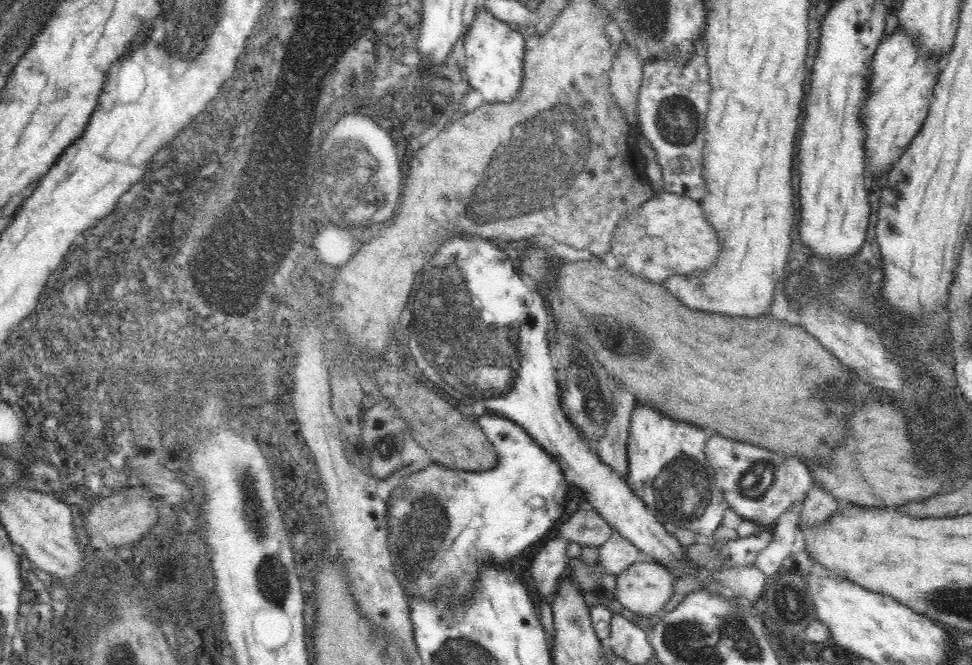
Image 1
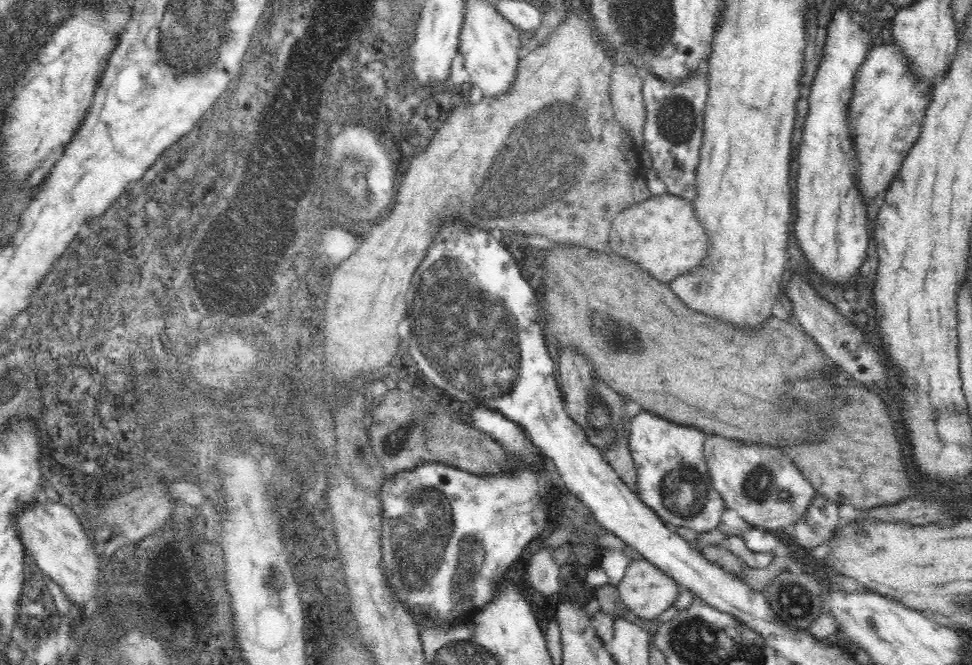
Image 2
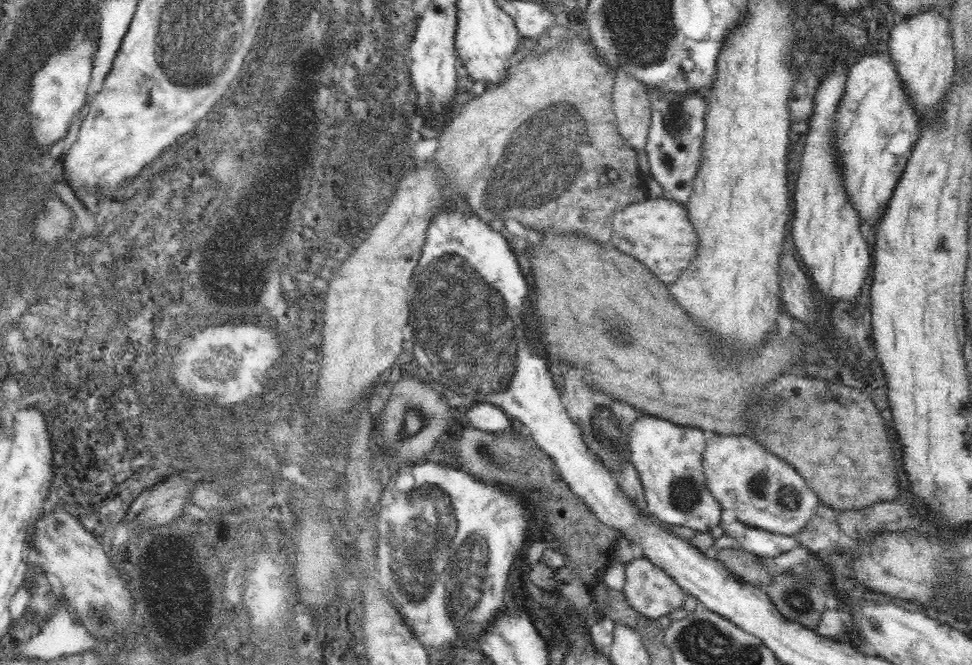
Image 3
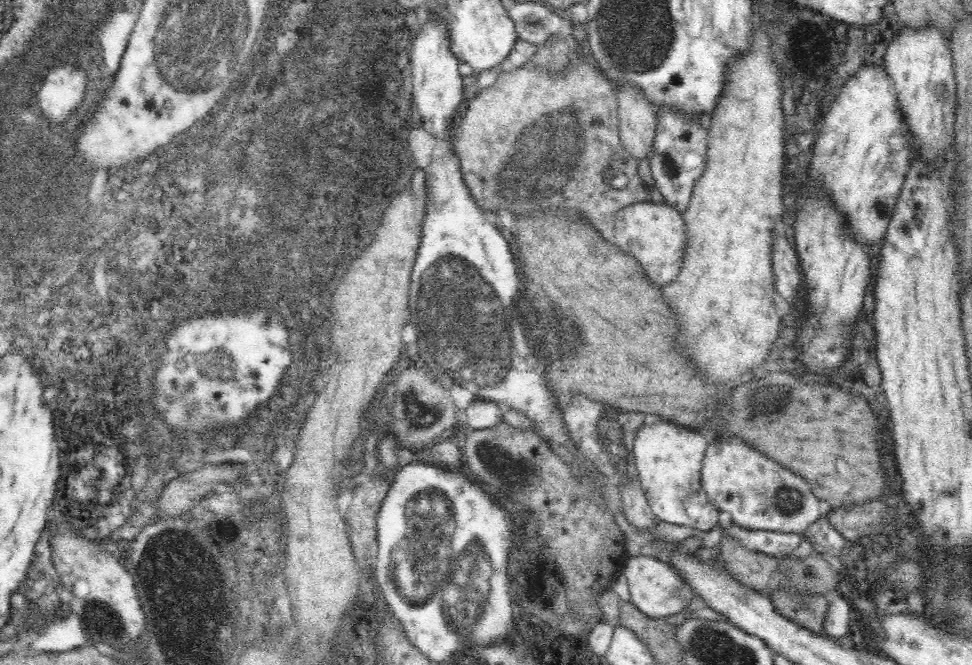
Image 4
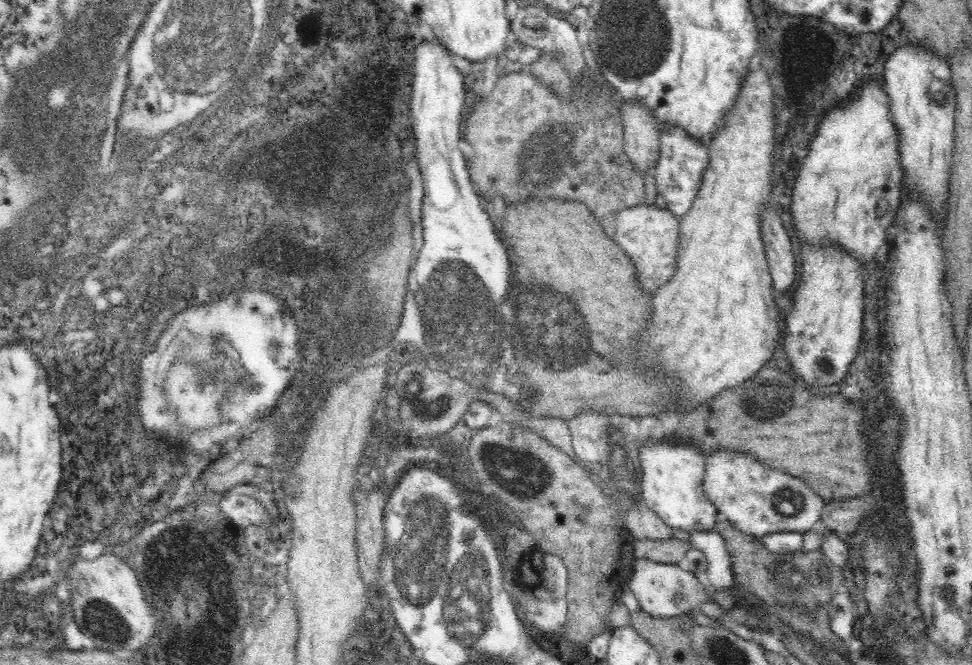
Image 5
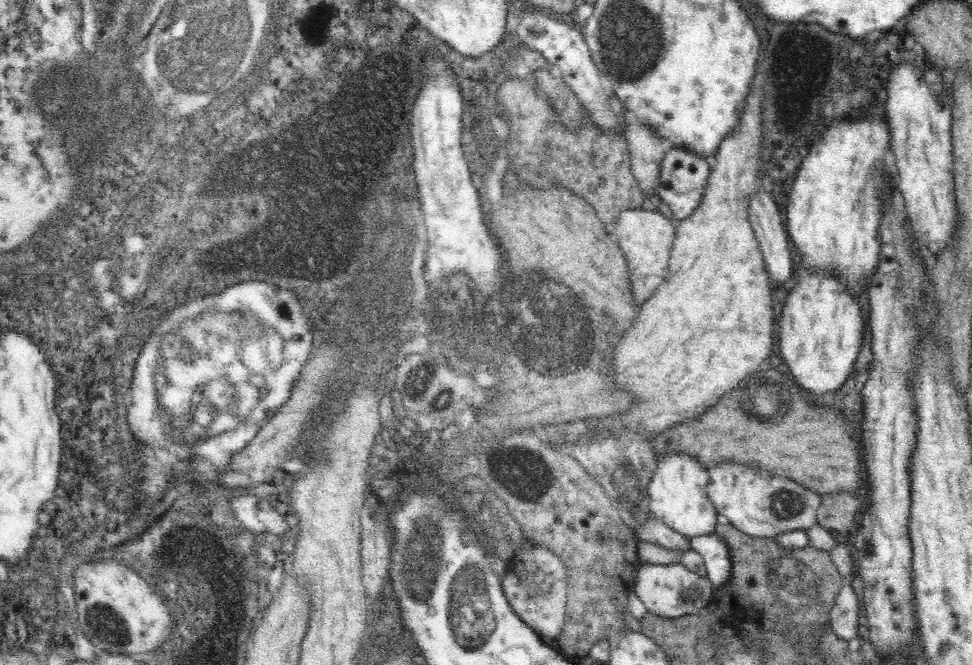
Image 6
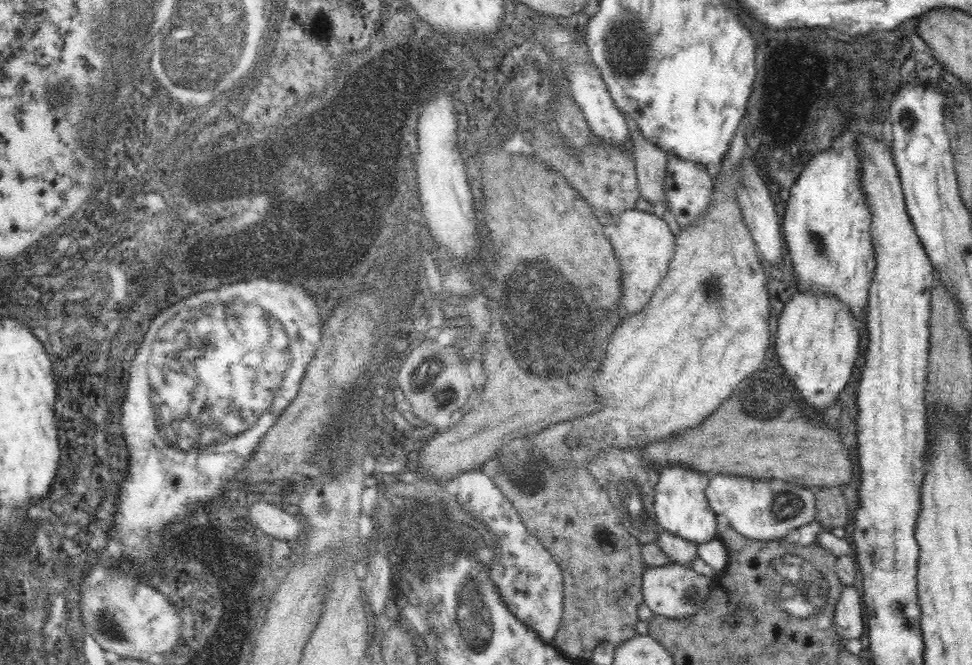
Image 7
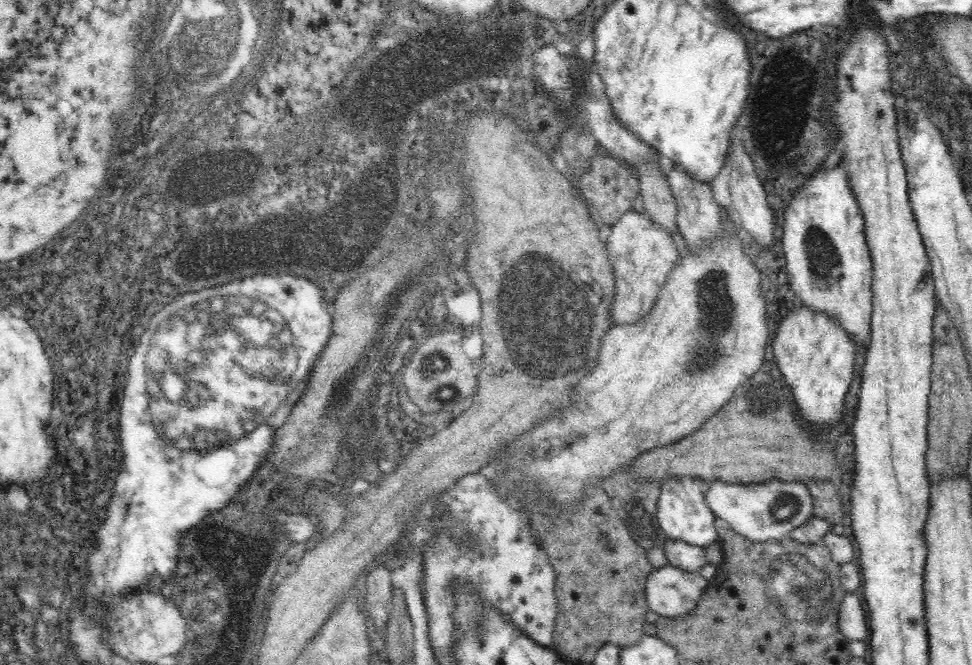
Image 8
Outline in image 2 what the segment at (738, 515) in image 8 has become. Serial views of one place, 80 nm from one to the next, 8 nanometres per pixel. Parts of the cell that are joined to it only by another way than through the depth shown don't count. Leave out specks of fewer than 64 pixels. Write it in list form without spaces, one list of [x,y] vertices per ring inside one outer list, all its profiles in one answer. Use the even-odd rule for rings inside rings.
[[[709,434],[703,446],[703,455],[714,489],[724,499],[725,506],[735,510],[744,521],[754,527],[784,533],[791,531],[796,522],[804,518],[808,506],[817,495],[814,488],[810,486],[810,482],[806,482],[802,472],[794,466],[794,462],[788,460],[784,452],[768,444],[742,444],[738,440],[728,440],[716,434]]]

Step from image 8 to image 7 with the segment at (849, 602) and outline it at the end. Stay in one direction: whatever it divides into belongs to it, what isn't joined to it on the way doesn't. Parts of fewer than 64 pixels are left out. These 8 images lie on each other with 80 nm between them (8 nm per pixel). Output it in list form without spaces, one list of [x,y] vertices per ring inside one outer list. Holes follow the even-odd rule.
[[[854,586],[843,588],[835,606],[833,625],[844,641],[860,639],[863,634],[862,601]]]

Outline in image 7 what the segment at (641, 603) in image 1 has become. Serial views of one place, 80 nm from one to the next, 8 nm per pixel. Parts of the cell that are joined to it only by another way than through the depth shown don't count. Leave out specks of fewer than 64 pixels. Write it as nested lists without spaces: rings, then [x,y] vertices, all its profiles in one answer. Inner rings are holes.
[[[670,562],[669,565],[658,568],[647,567],[641,588],[643,603],[648,605],[654,615],[662,615],[668,618],[695,615],[708,596],[712,582],[711,578],[694,572],[689,564]]]

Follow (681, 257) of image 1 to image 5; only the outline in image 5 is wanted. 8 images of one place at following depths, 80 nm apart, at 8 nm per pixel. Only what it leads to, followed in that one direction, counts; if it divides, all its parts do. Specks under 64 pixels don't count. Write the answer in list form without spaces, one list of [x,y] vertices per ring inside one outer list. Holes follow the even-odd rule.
[[[642,203],[633,207],[620,208],[615,222],[615,241],[630,257],[636,269],[636,279],[640,287],[648,293],[670,282],[676,272],[676,250],[678,250],[679,217],[670,209],[658,208],[655,204]]]

